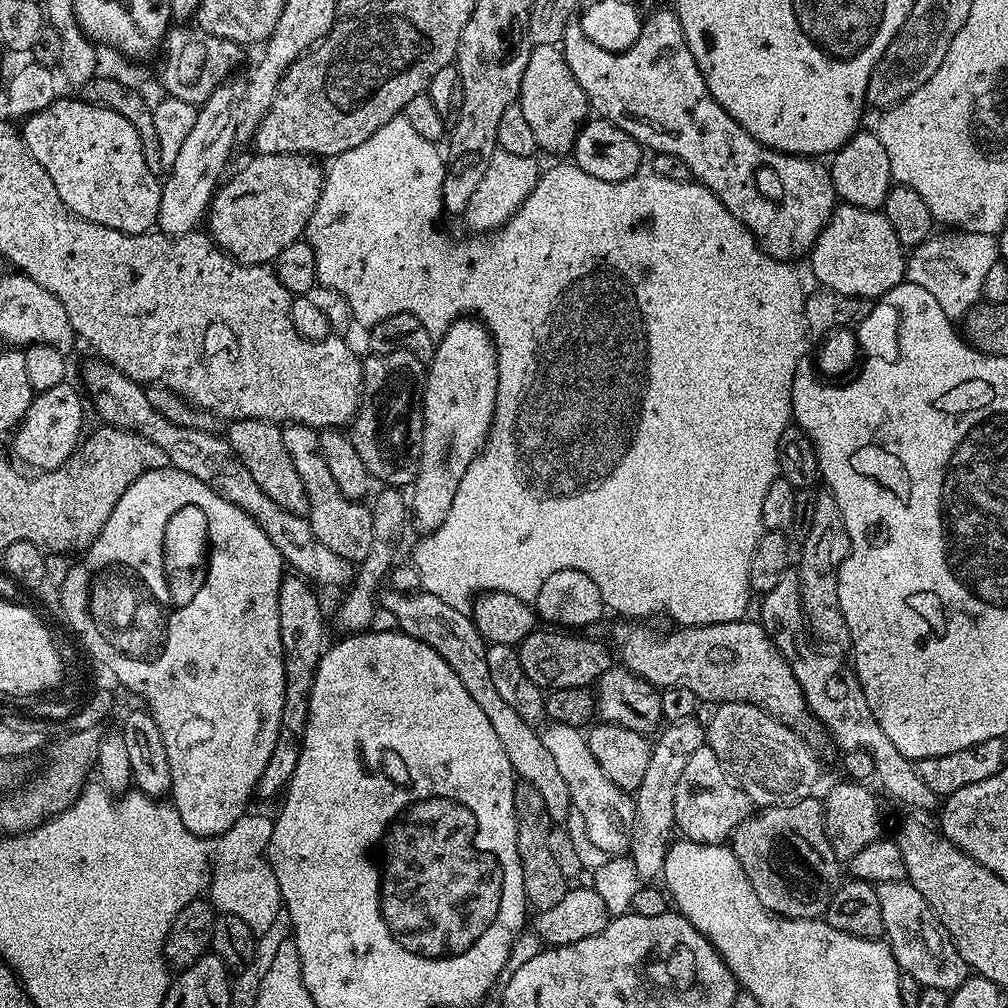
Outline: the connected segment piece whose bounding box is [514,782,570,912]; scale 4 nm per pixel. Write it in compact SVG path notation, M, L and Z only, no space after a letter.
M517 783L514 794L514 814L516 815L516 833L518 834L518 858L522 862L522 882L524 893L528 896L533 909L545 912L550 910L568 893L569 881L564 879L558 862L550 854L550 830L554 827L552 815L546 810L546 802L538 795L534 786Z

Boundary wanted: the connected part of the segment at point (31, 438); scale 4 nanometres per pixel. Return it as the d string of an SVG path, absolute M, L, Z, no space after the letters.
M65 382L33 395L26 418L11 437L11 440L13 439L12 444L10 443L11 451L21 465L29 464L32 467L29 469L37 473L49 472L67 464L72 453L79 449L85 435L84 400L80 397L81 389L77 388L71 382Z

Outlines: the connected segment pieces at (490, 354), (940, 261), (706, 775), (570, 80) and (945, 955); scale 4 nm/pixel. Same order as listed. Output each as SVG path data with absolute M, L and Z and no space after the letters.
M475 318L455 320L446 330L446 334L439 337L434 358L426 368L422 458L418 478L410 488L410 516L414 524L421 528L419 530L421 533L436 532L438 526L446 522L446 514L450 514L454 494L458 494L458 482L462 482L462 474L466 474L466 470L488 441L488 431L492 428L497 394L498 362L496 361L496 343L493 342L492 335Z
M945 231L945 236L933 235L924 244L911 249L906 260L907 283L922 286L922 290L938 301L938 306L953 322L963 321L971 308L982 300L982 282L990 266L1000 260L1000 246L993 234L977 232Z
M702 747L694 750L682 778L678 778L676 791L676 823L679 835L699 844L724 844L750 814L748 796L718 762L714 750Z
M537 44L529 51L518 103L522 106L526 123L534 130L537 149L556 156L552 158L564 158L571 153L580 127L590 116L582 86L578 86L570 66L566 66L563 51L554 44Z
M907 879L875 885L878 906L882 906L884 923L883 939L892 947L896 967L910 974L920 983L921 988L933 988L949 994L966 982L970 969L962 954L958 954L956 943L942 926L942 922L932 913L932 907L918 894L918 890Z

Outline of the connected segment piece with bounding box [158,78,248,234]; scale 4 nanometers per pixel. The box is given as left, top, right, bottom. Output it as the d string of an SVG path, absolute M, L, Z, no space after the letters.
M229 78L219 84L208 101L199 105L190 135L178 153L178 158L174 158L174 166L167 173L168 181L163 181L160 190L162 202L158 228L161 233L194 232L199 225L196 223L205 219L212 197L225 175L224 167L232 156L232 147L238 141L240 118L244 115L244 95L248 85L243 79L236 79Z

